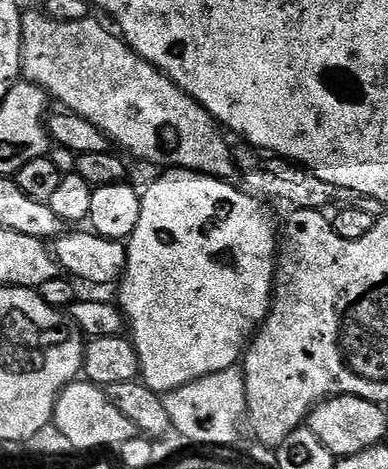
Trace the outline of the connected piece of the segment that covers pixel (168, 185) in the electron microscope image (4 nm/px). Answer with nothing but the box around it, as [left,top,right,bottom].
[116,168,279,394]

